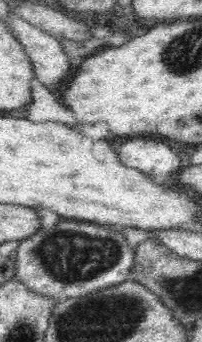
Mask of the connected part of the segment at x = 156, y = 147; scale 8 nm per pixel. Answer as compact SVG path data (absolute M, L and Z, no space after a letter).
M145 135L123 139L117 152L123 165L141 170L153 179L170 179L180 171L181 160L165 138Z

